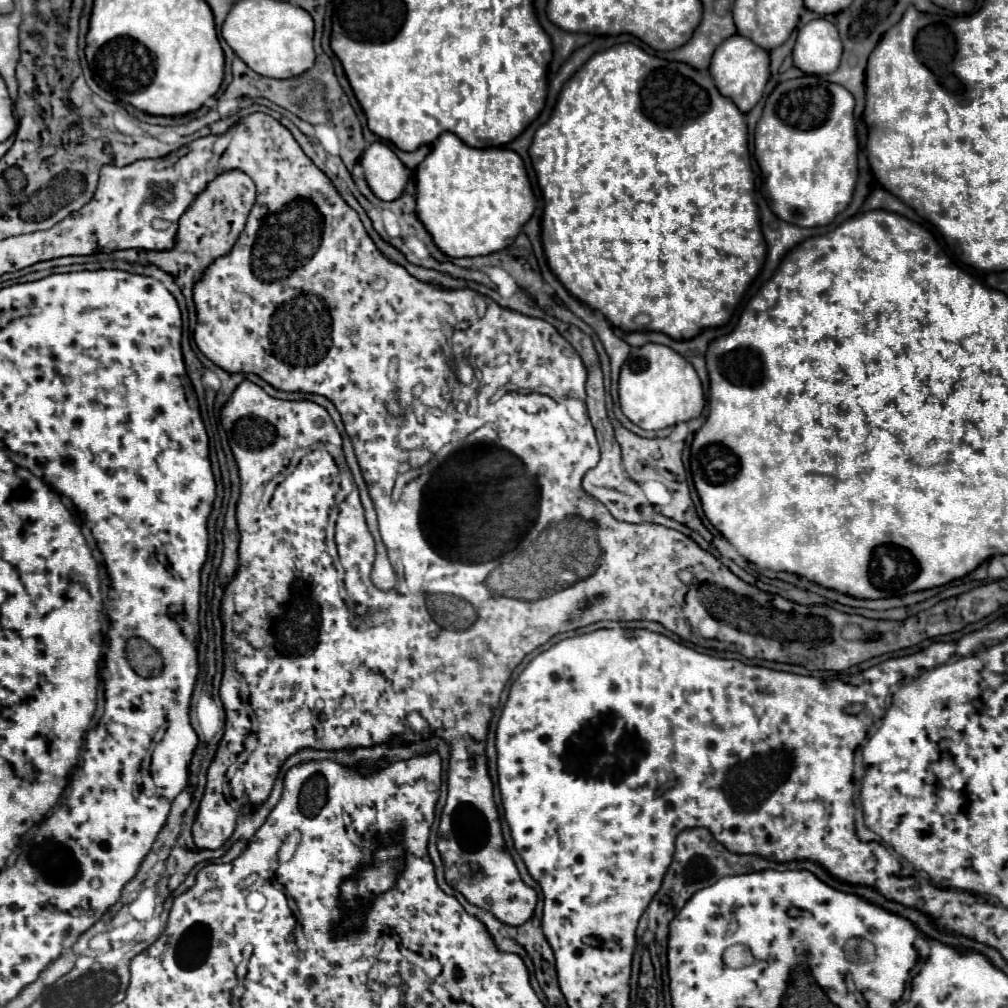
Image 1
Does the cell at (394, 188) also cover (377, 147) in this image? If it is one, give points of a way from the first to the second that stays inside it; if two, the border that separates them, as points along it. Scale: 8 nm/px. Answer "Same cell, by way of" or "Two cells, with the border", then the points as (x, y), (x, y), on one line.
Same cell, by way of (383, 163)

